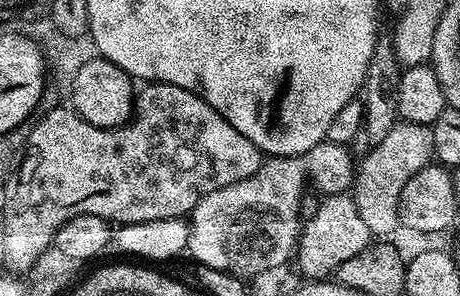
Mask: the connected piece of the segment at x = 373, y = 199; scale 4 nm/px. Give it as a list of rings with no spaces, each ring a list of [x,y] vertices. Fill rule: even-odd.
[[[398,122],[382,142],[373,145],[364,160],[359,161],[350,192],[358,216],[373,237],[388,238],[399,229],[398,197],[403,187],[419,170],[433,161],[433,134],[429,125]]]

